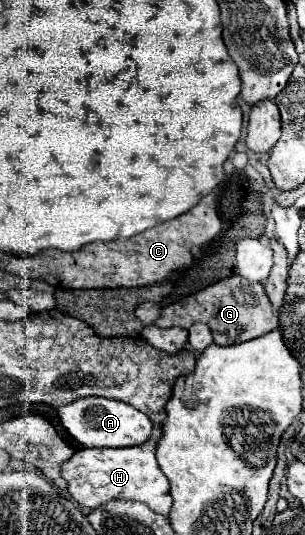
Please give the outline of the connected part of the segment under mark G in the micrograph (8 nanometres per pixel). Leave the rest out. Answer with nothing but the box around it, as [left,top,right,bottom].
[155,275,279,345]

